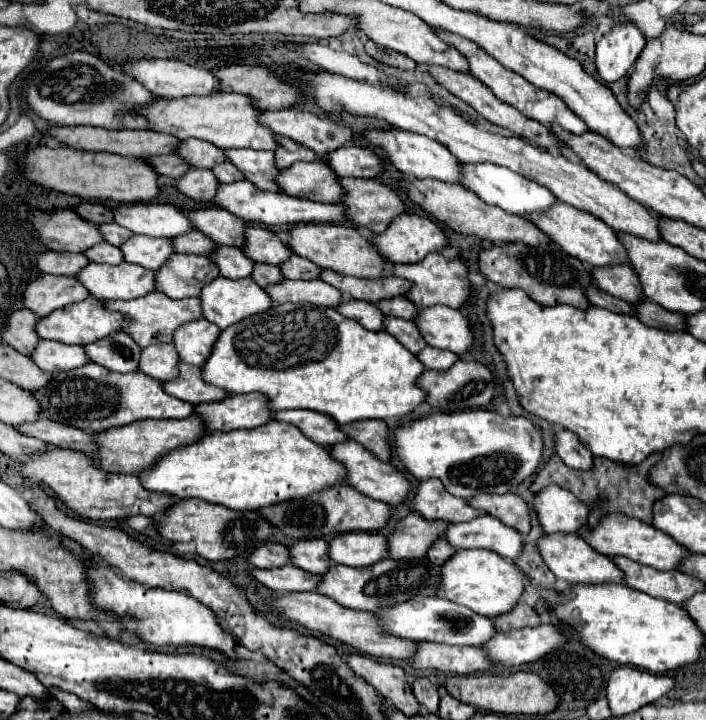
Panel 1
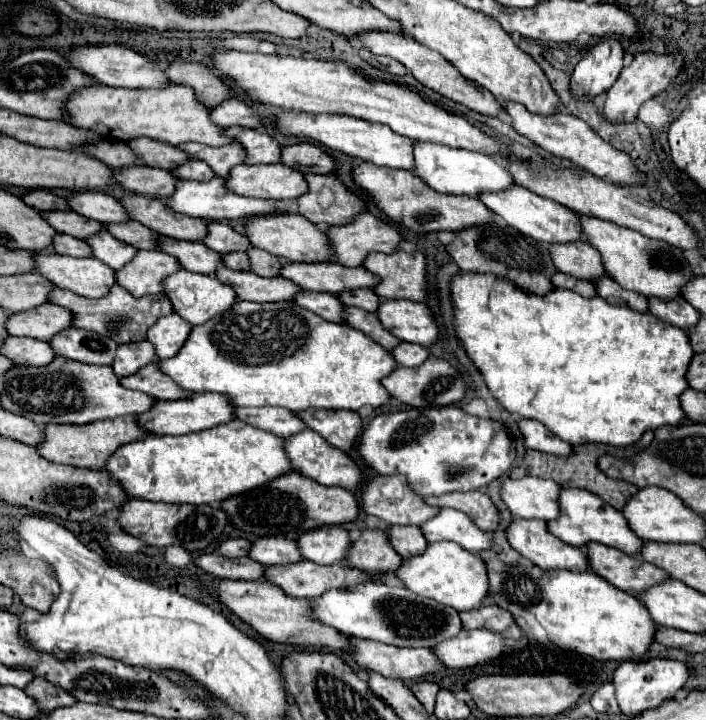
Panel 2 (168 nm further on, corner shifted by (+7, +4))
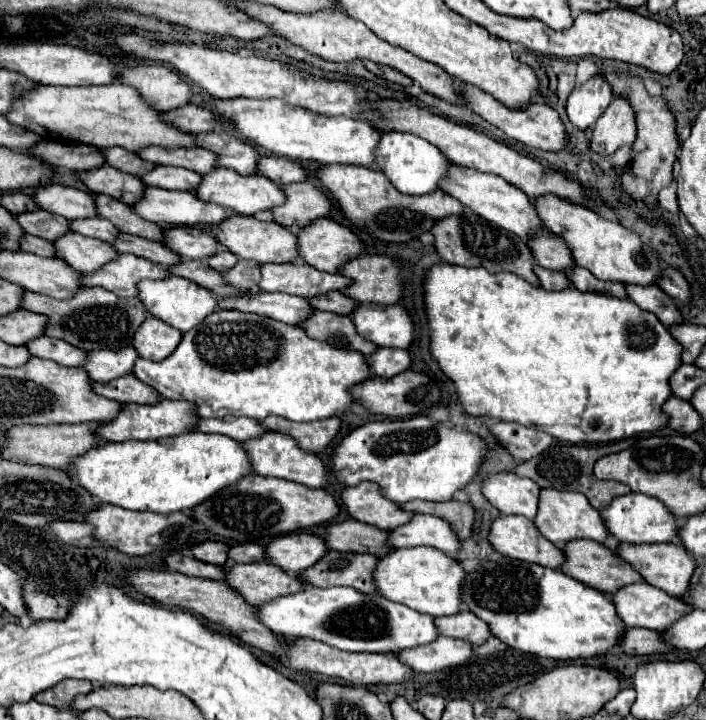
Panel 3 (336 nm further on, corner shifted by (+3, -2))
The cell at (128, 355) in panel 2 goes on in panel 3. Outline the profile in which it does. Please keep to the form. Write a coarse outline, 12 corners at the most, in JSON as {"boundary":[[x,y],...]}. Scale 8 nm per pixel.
{"boundary":[[94,350],[86,372],[94,382],[132,374],[138,352]]}

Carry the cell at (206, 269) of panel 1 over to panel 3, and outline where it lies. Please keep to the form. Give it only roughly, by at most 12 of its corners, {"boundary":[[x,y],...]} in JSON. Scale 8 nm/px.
{"boundary":[[120,254],[84,286],[120,298],[138,296],[138,282],[164,280],[170,270],[134,254]]}

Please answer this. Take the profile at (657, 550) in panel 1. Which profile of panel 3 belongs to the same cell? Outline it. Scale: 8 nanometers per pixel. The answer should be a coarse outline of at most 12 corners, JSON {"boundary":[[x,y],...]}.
{"boundary":[[542,490],[534,524],[558,548],[604,544],[602,514],[578,492]]}

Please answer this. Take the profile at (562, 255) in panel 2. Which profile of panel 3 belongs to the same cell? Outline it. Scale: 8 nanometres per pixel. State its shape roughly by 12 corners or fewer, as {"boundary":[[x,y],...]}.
{"boundary":[[550,230],[528,244],[542,268],[576,268],[572,250]]}

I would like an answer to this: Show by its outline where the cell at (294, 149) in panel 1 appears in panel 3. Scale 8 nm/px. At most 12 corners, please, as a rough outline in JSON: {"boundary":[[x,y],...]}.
{"boundary":[[226,132],[198,134],[198,146],[220,156],[218,166],[256,174],[260,154]]}

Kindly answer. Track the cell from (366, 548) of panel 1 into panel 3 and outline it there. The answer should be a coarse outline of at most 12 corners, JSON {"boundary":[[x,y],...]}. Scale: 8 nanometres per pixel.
{"boundary":[[308,532],[280,536],[266,546],[272,564],[302,574],[328,552]]}

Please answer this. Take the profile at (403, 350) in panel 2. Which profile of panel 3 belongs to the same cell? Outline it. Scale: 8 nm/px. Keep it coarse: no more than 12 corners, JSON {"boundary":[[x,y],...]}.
{"boundary":[[378,348],[368,358],[376,376],[390,378],[412,366],[408,350]]}

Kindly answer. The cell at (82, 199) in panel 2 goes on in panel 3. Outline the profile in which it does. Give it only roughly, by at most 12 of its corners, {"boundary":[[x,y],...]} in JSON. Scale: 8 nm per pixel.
{"boundary":[[48,184],[32,198],[68,220],[98,216],[92,194]]}

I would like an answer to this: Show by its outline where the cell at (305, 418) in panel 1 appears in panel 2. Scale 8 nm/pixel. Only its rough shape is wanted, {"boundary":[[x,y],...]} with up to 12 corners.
{"boundary":[[236,408],[234,418],[282,438],[306,428],[282,408]]}

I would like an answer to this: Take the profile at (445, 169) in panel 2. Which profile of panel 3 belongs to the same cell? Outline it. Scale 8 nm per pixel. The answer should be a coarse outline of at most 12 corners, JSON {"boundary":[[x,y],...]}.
{"boundary":[[384,132],[376,168],[432,194],[456,164],[414,134]]}

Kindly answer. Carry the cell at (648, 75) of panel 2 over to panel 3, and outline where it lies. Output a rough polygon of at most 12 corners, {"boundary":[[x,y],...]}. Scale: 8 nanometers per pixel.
{"boundary":[[616,96],[598,118],[590,148],[614,154],[636,138],[636,112]]}

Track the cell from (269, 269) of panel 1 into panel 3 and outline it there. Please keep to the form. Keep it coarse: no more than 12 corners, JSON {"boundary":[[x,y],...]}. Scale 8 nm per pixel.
{"boundary":[[220,248],[208,258],[214,270],[228,272],[238,262],[230,250]]}

